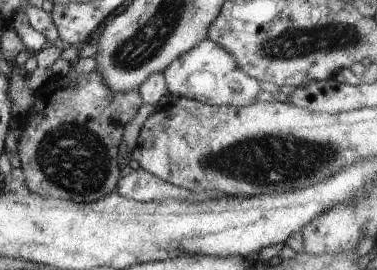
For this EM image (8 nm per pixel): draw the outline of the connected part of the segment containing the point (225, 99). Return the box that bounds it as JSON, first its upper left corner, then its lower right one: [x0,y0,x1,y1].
[137,39,262,108]

